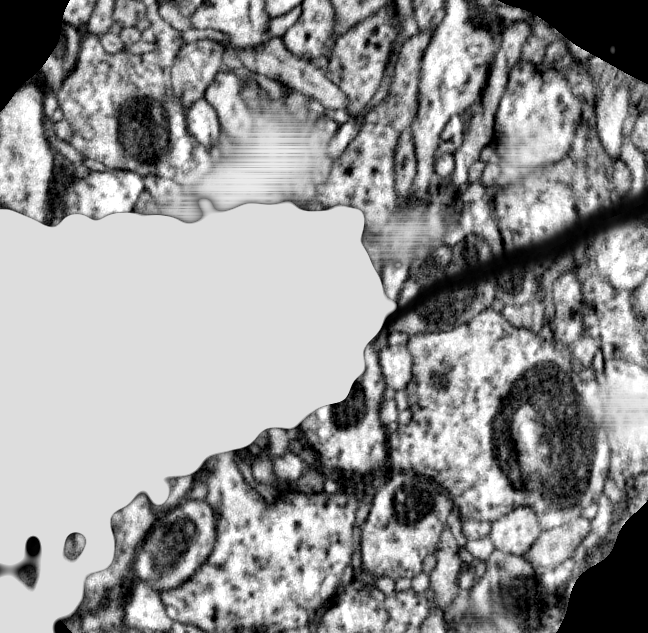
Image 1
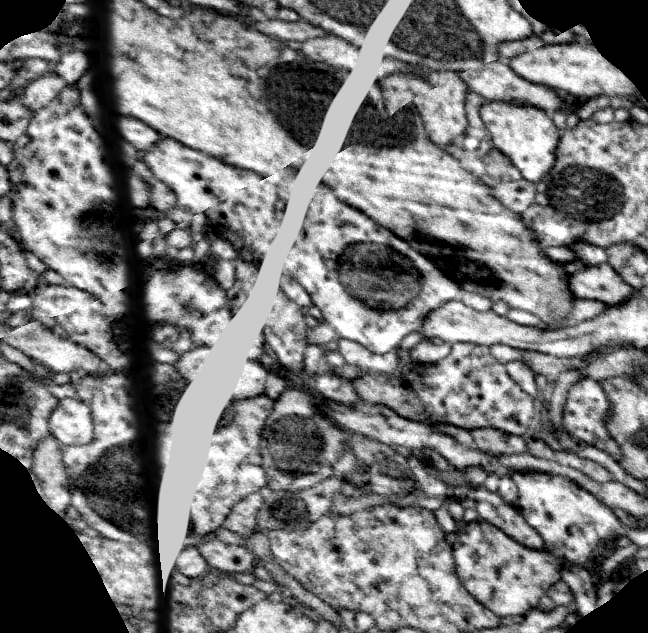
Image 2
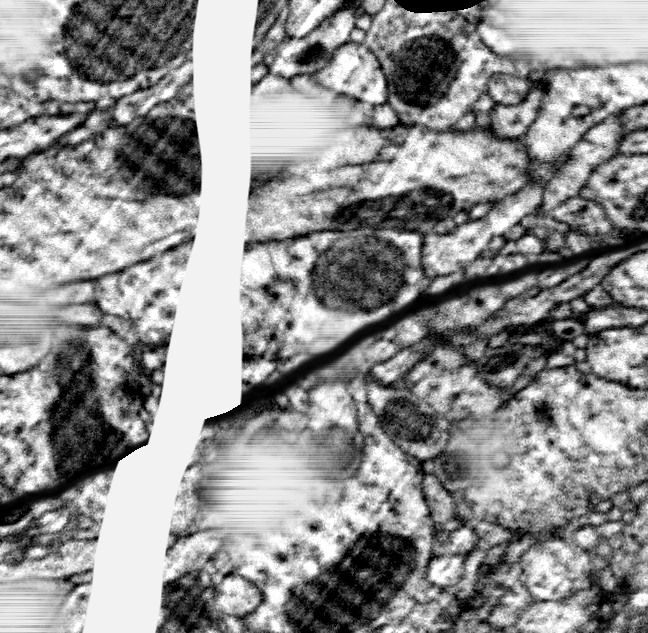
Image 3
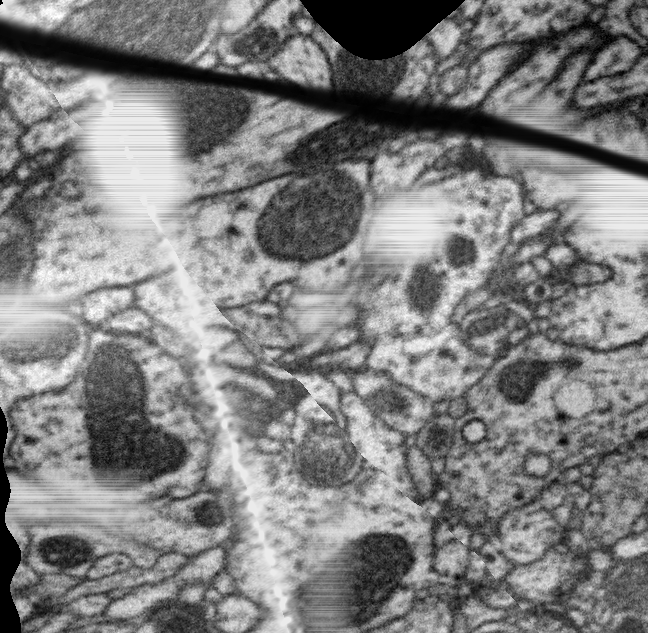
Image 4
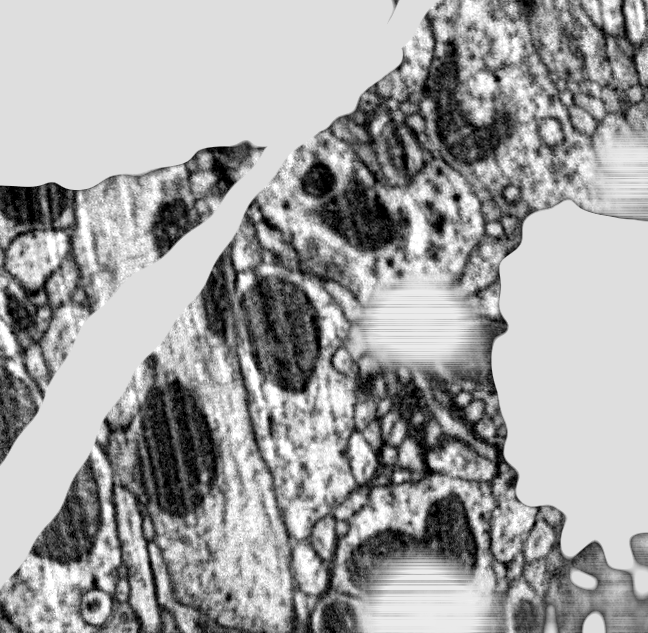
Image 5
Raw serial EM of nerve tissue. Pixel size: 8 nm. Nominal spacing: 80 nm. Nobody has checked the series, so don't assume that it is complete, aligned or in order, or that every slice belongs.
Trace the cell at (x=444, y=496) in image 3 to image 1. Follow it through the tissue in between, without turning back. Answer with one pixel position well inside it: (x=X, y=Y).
(x=530, y=316)

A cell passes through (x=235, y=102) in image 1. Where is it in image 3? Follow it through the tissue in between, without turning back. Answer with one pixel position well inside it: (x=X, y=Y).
(x=509, y=122)

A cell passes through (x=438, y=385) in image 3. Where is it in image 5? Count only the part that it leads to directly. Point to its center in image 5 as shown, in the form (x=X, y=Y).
(x=386, y=243)

